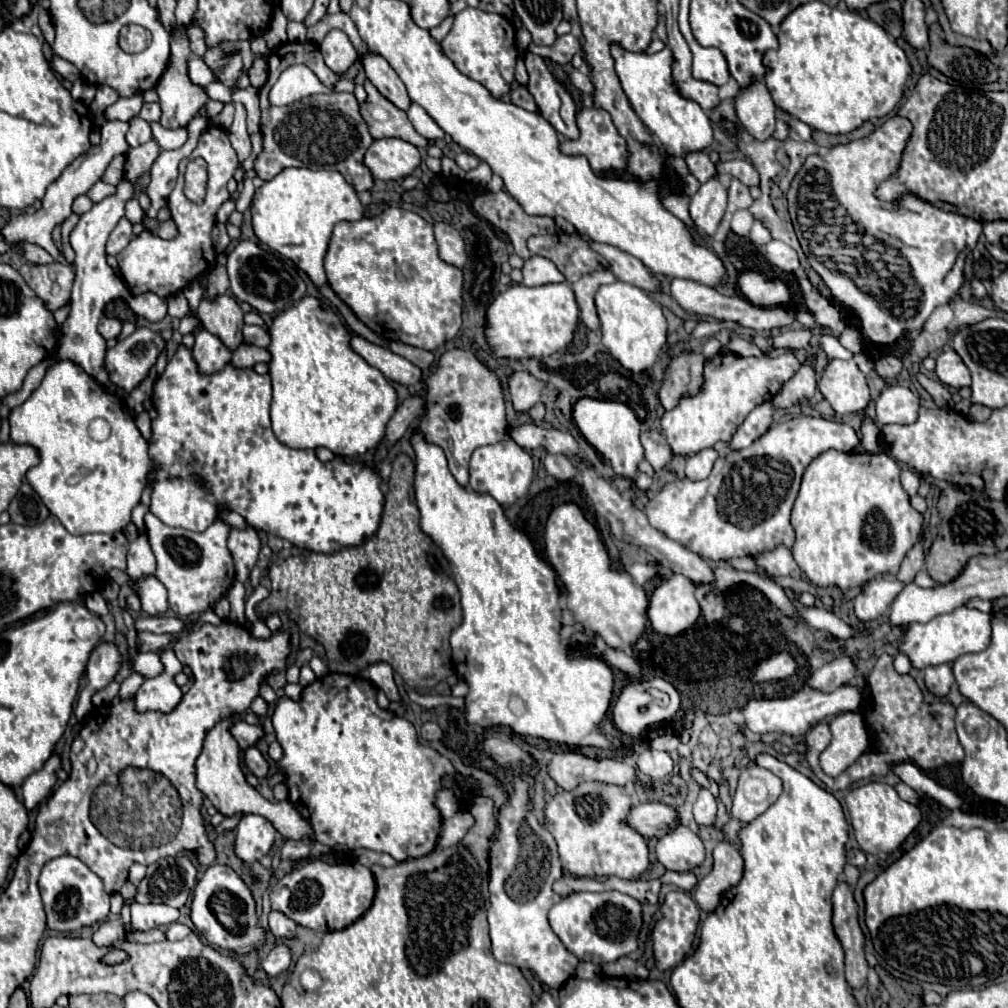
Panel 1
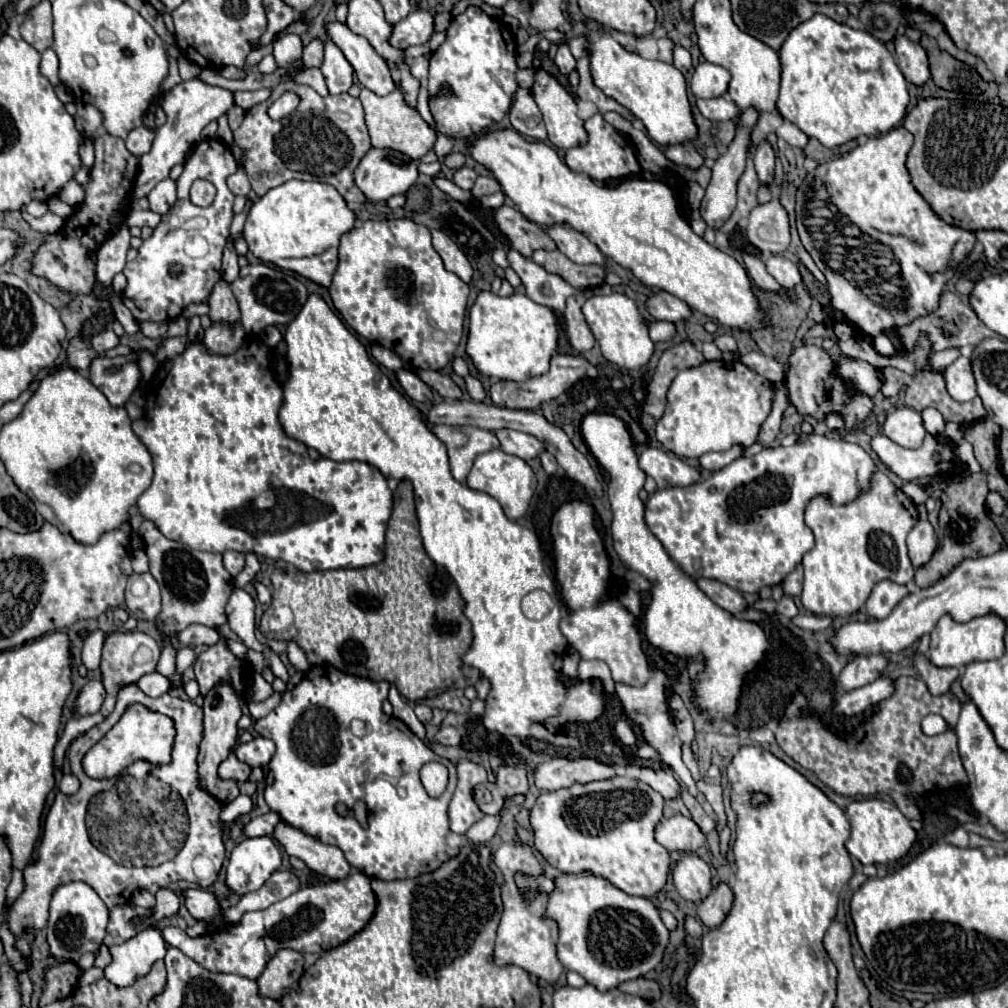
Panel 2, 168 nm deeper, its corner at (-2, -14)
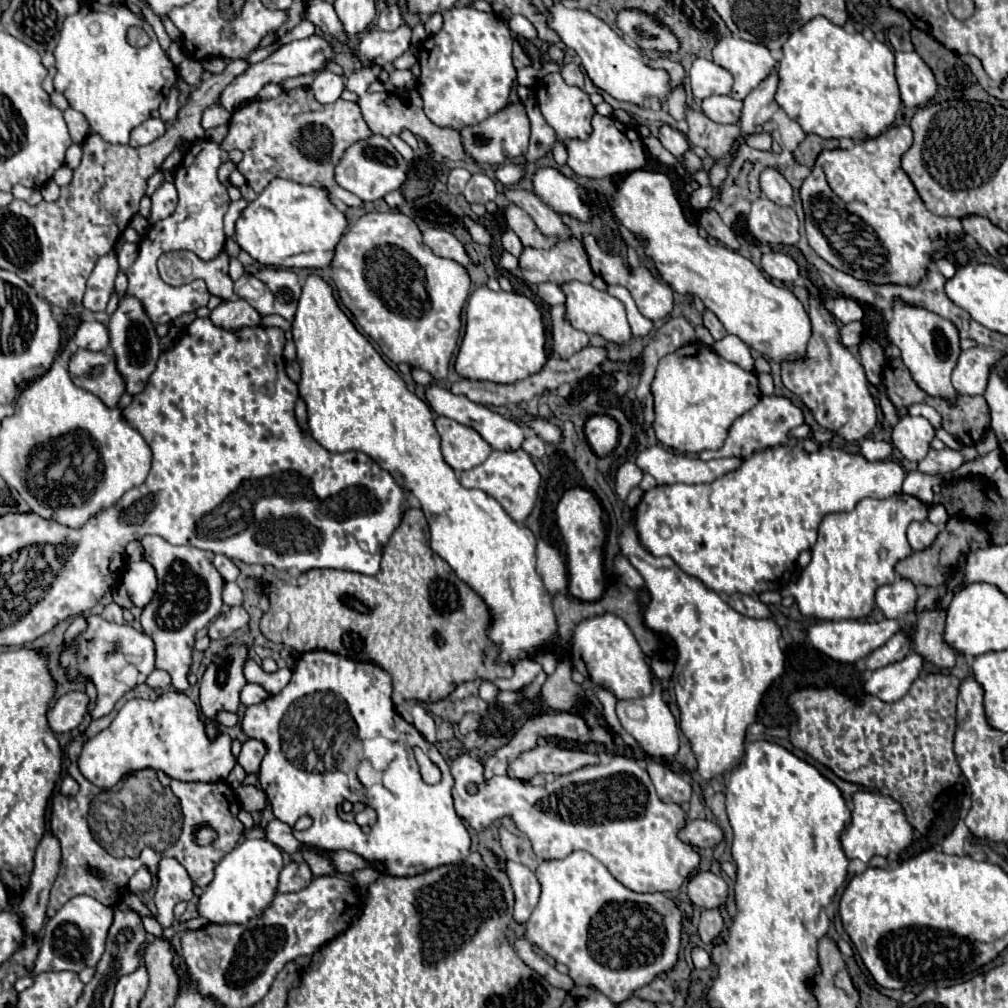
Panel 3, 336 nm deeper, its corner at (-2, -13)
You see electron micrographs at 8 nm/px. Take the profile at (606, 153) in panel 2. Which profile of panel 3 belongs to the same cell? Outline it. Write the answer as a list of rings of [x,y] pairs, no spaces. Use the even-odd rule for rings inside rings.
[[[594,114],[592,128],[594,130],[586,140],[570,140],[566,144],[568,166],[578,176],[604,178],[604,176],[634,172],[634,170],[640,170],[644,166],[644,162],[646,162],[644,142],[634,128],[618,122],[616,118],[606,118],[606,116],[600,116],[600,114]]]

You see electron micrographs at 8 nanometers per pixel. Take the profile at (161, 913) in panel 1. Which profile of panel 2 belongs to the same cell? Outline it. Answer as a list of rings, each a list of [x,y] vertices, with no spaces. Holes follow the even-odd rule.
[[[154,927],[136,933],[132,939],[124,941],[122,945],[108,947],[108,951],[112,961],[106,965],[104,975],[108,981],[116,983],[118,987],[134,983],[136,977],[146,975],[150,967],[158,959],[164,959],[166,955],[164,939],[160,931]]]

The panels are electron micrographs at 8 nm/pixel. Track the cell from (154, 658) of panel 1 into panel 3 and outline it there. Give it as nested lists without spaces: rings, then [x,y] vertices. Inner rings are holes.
[[[144,536],[144,558],[156,568],[158,590],[154,598],[142,608],[140,624],[144,632],[154,640],[156,668],[166,670],[172,676],[172,686],[180,692],[188,690],[188,672],[192,666],[196,632],[210,624],[222,608],[224,580],[212,566],[212,552],[192,546],[172,546],[160,536]]]

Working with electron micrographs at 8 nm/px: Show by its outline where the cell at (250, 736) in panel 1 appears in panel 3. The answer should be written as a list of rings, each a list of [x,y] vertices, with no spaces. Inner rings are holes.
[[[250,738],[250,740],[246,740],[246,742],[242,744],[242,752],[240,752],[240,756],[238,756],[238,764],[240,764],[248,774],[258,774],[260,762],[262,762],[264,754],[266,754],[264,744]]]

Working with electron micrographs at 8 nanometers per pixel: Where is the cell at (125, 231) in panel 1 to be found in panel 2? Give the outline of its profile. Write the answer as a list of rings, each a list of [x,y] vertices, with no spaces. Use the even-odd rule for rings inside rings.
[[[118,227],[98,249],[96,263],[96,279],[104,285],[112,283],[112,277],[120,273],[126,265],[126,251],[130,247],[128,227]]]

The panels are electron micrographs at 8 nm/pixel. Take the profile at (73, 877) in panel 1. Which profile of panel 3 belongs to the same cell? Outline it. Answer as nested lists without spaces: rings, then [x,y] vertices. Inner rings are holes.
[[[76,896],[70,902],[66,902],[44,926],[44,936],[34,972],[48,972],[48,970],[82,972],[88,966],[96,966],[104,952],[112,920],[114,920],[114,910],[90,896]]]

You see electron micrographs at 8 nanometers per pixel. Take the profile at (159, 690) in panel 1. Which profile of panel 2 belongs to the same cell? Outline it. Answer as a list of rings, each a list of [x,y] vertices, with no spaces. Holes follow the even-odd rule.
[[[188,647],[180,649],[176,655],[176,675],[184,675],[184,671],[194,663],[194,657],[196,655],[192,649],[188,649]]]

